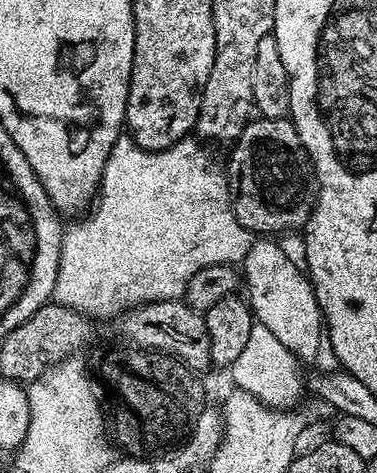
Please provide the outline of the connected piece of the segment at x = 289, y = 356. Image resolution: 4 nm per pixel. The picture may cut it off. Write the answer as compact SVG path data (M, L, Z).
M255 322L250 329L249 340L241 355L230 368L233 383L239 390L251 393L256 399L276 410L295 408L302 393L304 394L304 377L298 371L299 360L292 351L282 345L282 341L266 326Z

